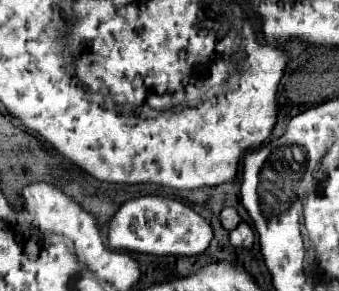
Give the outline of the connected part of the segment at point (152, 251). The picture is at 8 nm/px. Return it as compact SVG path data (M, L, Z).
M144 195L126 201L108 225L108 245L112 249L146 255L200 255L208 249L212 237L212 225L202 215L182 201L162 195Z

